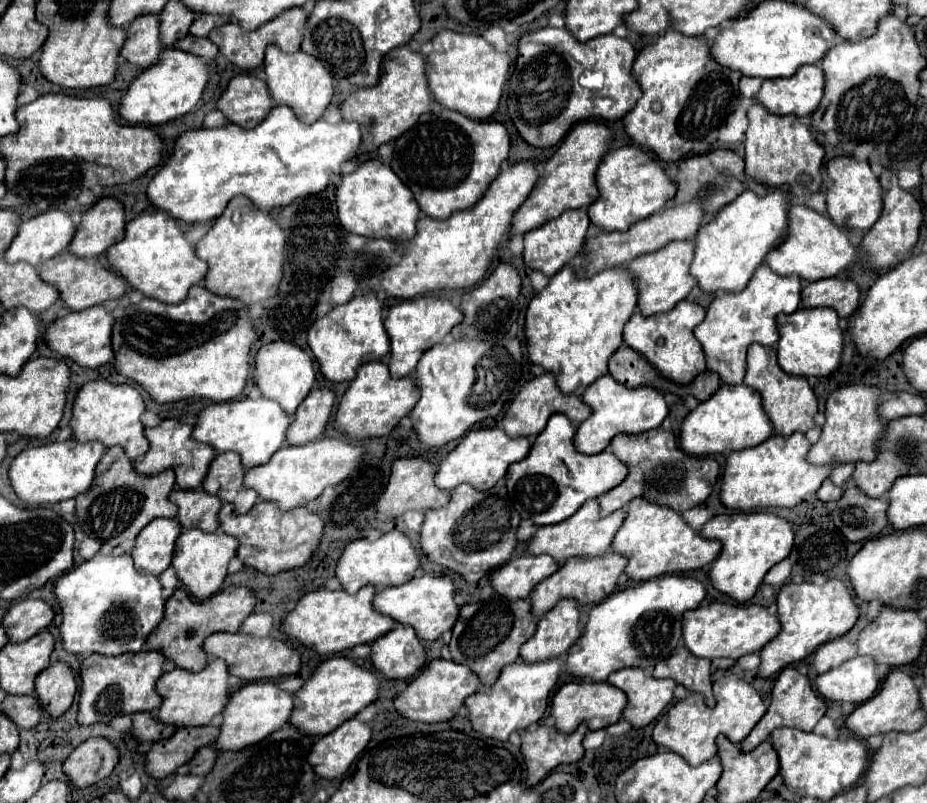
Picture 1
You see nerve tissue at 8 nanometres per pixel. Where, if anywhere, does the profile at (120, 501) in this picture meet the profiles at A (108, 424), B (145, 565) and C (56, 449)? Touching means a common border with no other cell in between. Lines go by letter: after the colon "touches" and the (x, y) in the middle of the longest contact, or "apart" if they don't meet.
A: touches (124, 450)
B: touches (151, 521)
C: touches (94, 474)

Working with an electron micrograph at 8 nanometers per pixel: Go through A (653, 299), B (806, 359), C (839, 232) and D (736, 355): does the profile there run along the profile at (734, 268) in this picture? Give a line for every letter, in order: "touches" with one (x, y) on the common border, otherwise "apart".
A: touches (691, 263)
B: apart
C: touches (785, 235)
D: touches (746, 284)

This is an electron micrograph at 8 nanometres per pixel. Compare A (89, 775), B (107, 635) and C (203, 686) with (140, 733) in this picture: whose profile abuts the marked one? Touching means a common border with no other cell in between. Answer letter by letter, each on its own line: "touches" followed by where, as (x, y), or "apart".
A: apart
B: apart
C: touches (159, 719)

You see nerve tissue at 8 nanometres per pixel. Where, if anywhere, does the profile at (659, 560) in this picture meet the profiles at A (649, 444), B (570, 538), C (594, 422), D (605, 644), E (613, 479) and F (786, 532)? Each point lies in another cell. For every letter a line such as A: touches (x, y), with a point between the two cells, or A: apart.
A: touches (653, 502)
B: touches (619, 527)
C: apart
D: touches (660, 576)
E: apart
F: touches (717, 540)

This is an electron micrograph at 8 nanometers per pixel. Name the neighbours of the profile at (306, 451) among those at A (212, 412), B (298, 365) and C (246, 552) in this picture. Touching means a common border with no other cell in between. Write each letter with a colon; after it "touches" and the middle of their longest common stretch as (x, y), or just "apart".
A: touches (269, 457)
B: apart
C: touches (279, 505)

